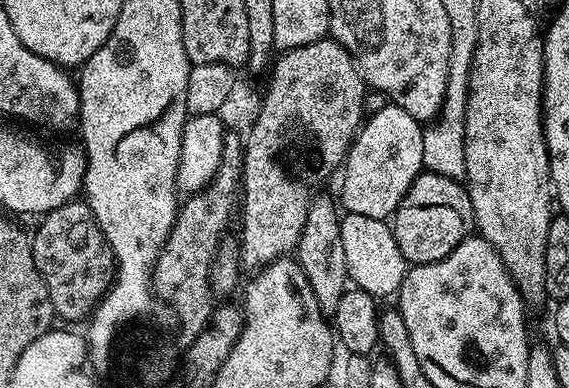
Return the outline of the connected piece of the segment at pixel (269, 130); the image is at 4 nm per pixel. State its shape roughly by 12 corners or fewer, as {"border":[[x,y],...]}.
{"border":[[333,39],[273,62],[242,155],[240,265],[297,250],[368,86]]}

